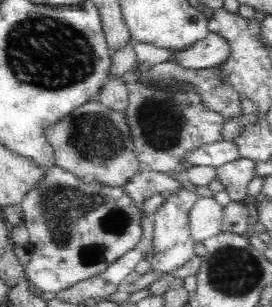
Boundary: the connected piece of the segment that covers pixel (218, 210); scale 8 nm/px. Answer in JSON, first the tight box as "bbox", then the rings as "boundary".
{"bbox":[189,197,223,241],"boundary":[[[213,197],[196,201],[189,214],[189,226],[194,241],[204,241],[218,235],[223,224],[223,207]]]}

